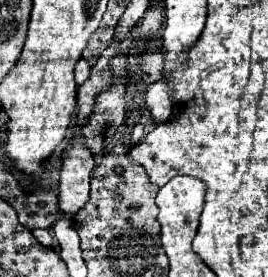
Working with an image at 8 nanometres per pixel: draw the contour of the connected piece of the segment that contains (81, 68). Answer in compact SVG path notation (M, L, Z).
M80 58L80 60L78 60L78 64L76 64L76 70L74 70L76 84L78 84L78 86L82 86L82 84L88 80L88 74L90 74L90 66L86 64L86 60L84 60L84 58Z

